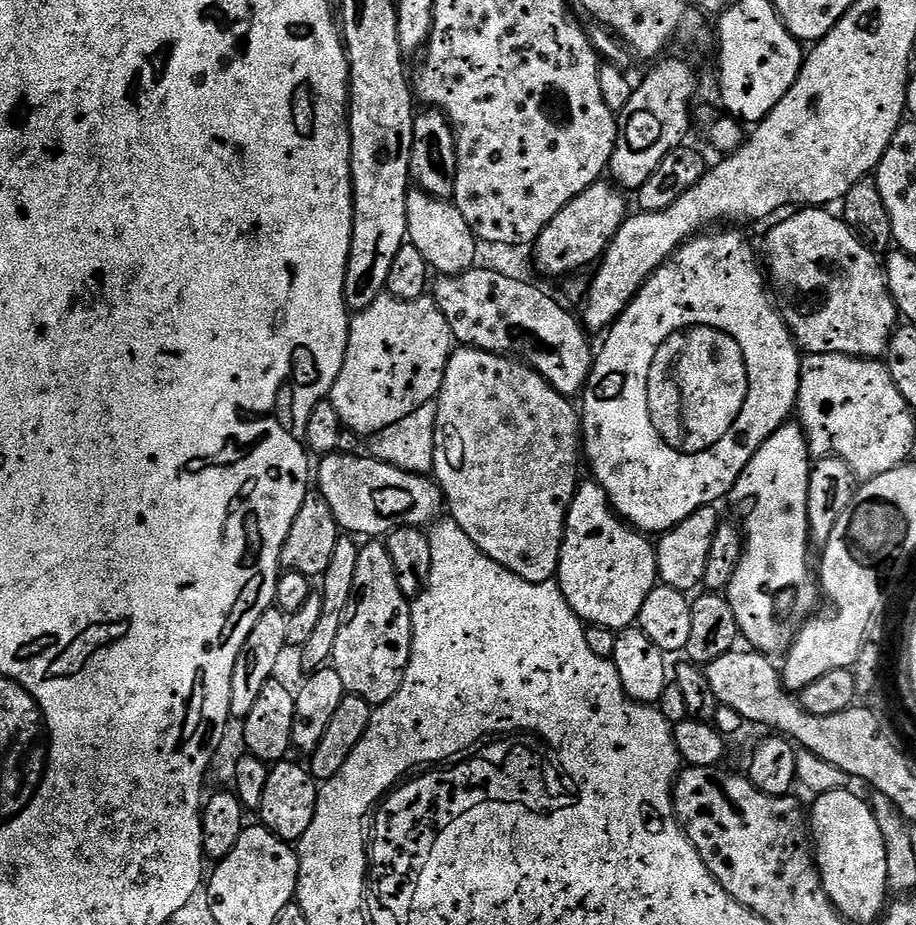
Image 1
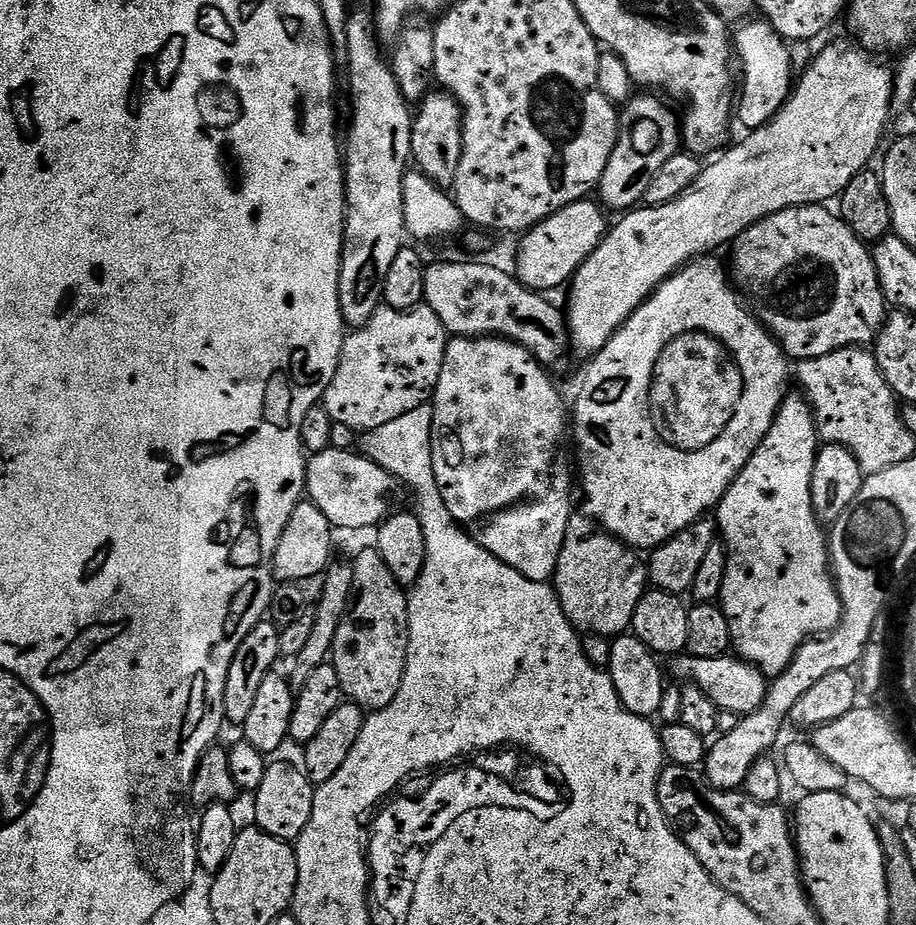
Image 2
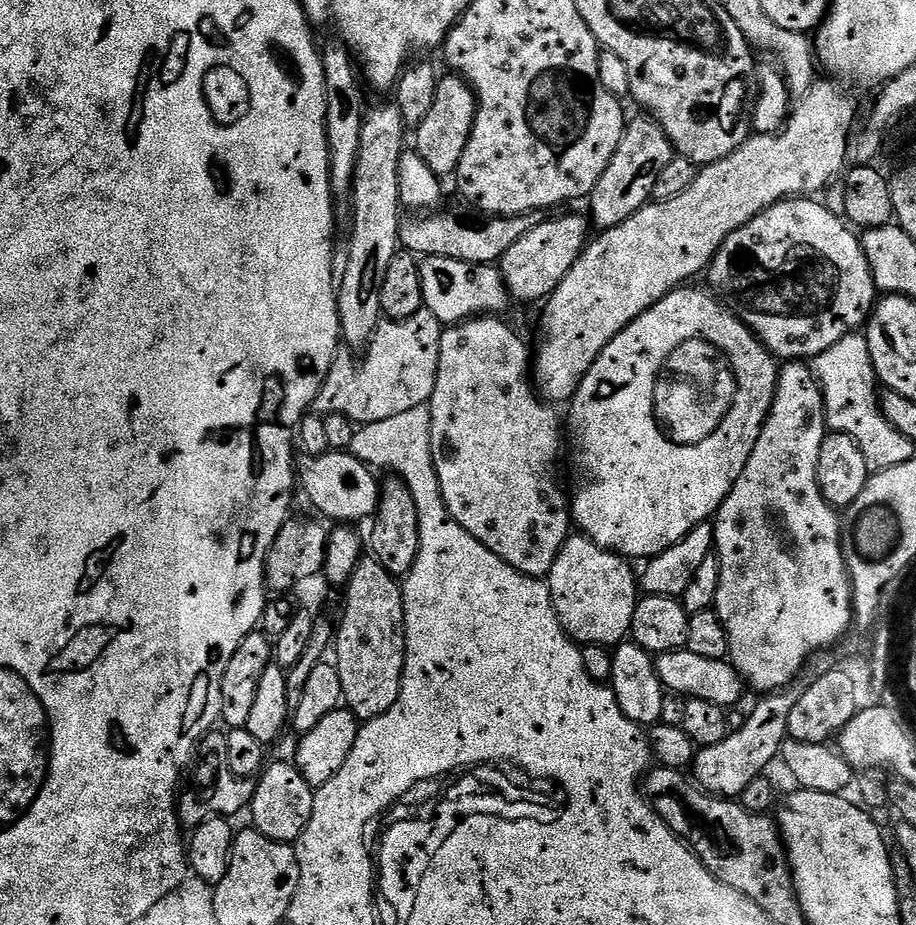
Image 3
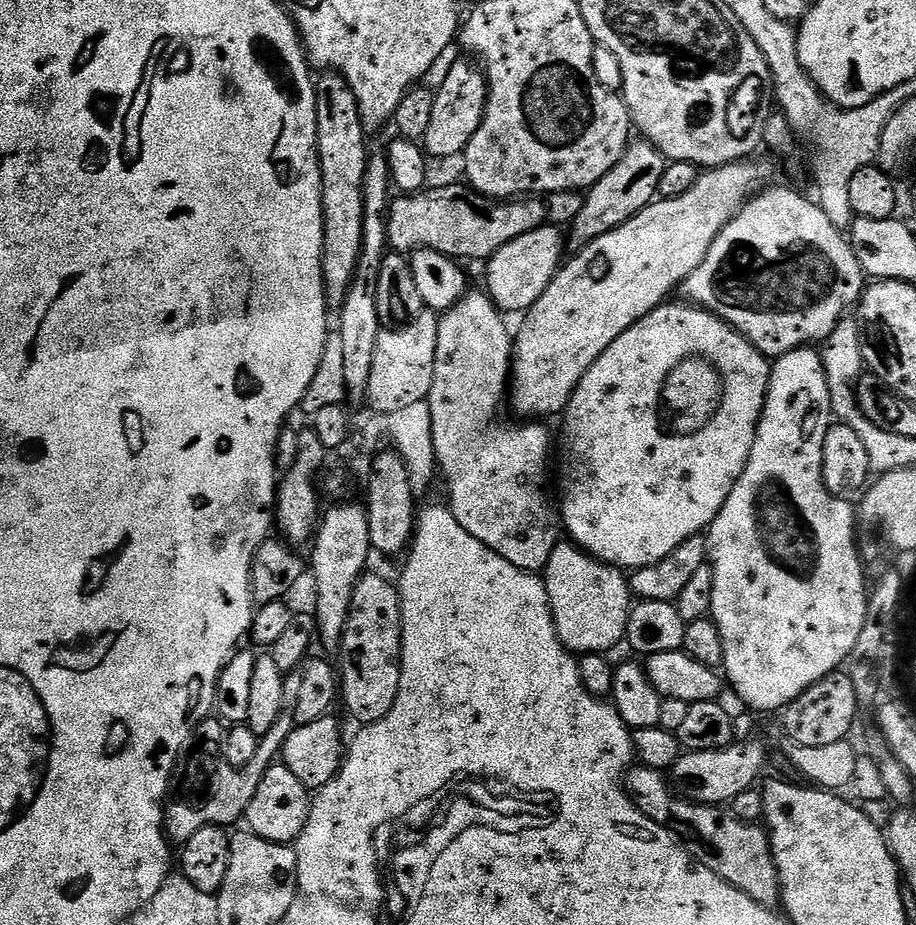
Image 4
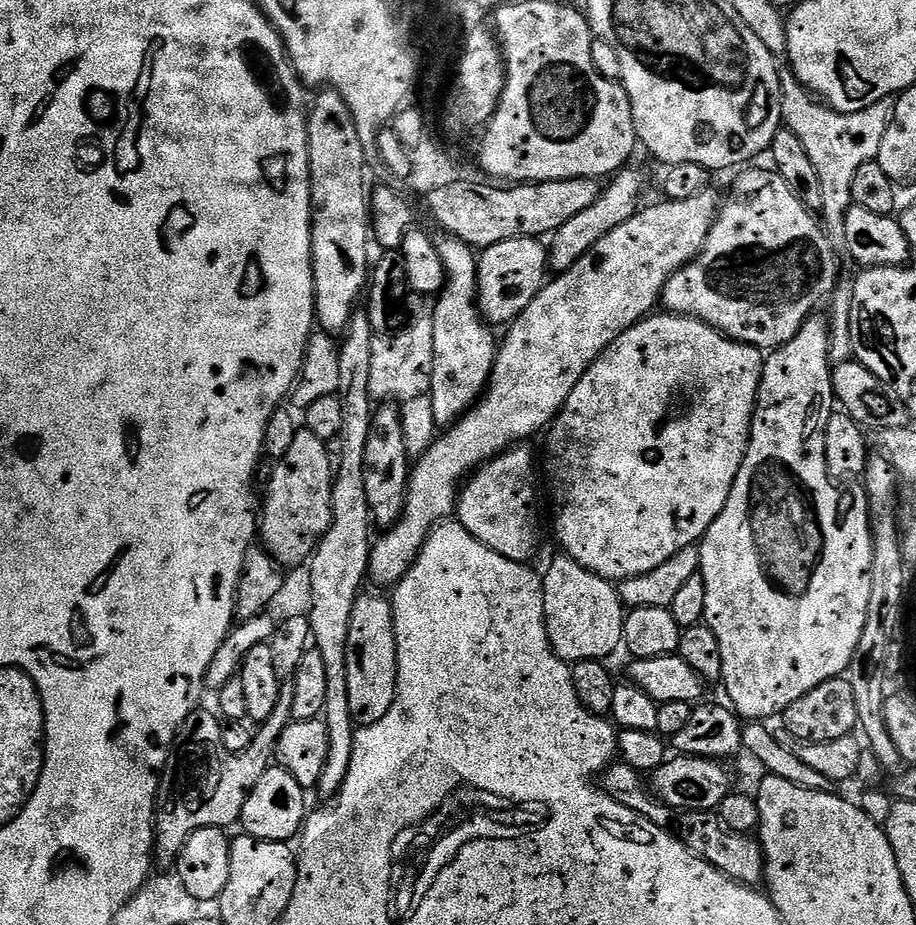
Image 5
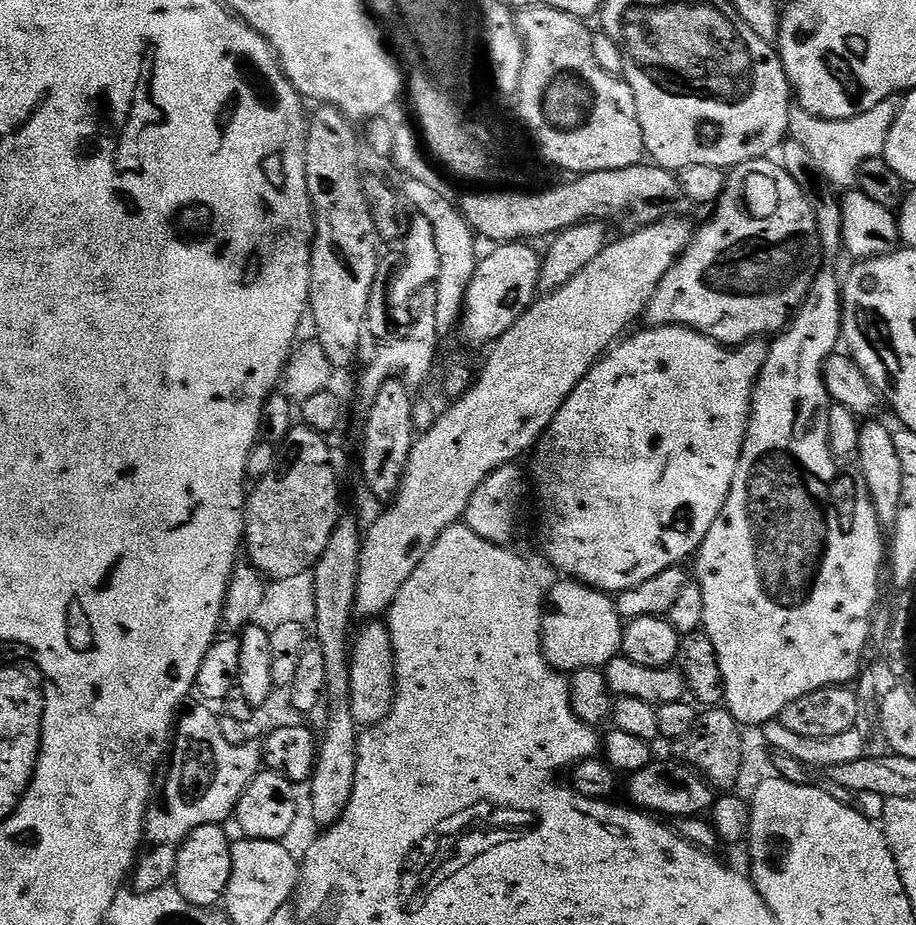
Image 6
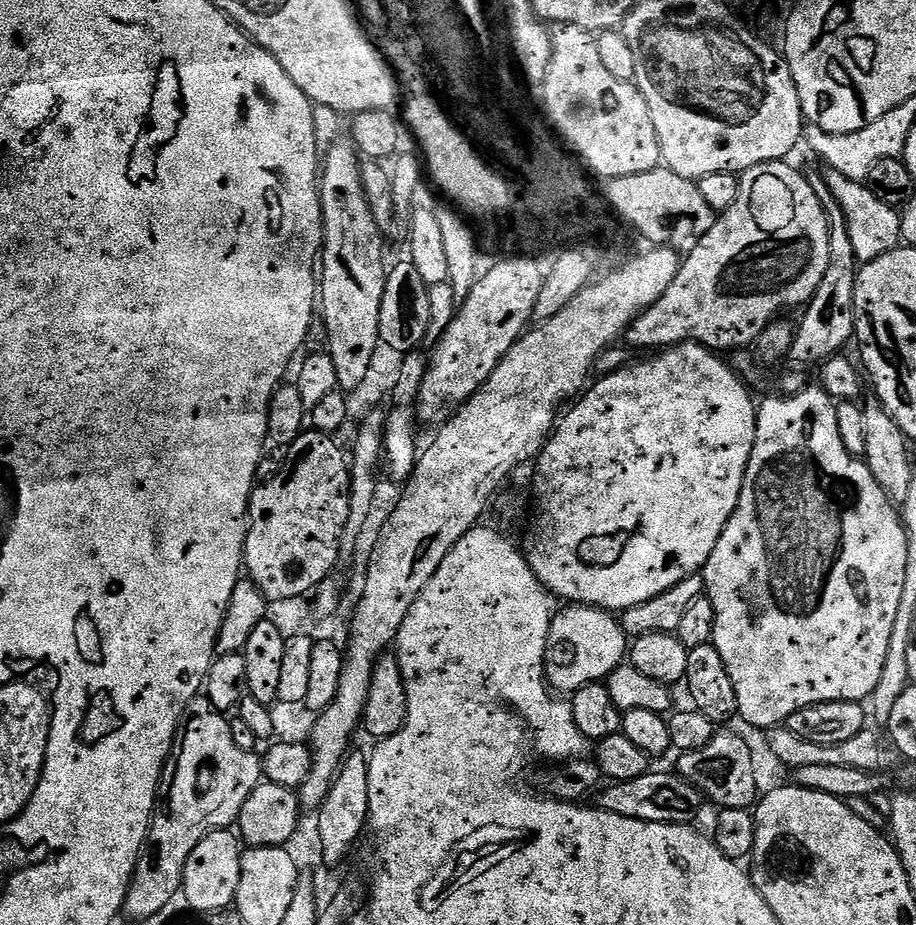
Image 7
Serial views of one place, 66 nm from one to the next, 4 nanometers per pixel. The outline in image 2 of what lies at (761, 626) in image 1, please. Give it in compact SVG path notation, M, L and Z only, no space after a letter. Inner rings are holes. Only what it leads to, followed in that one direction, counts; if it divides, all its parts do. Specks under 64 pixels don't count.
M792 390L784 397L779 410L776 412L774 422L762 438L758 450L746 462L746 466L734 478L734 482L726 490L726 494L721 498L718 507L714 512L714 519L718 525L719 535L722 537L724 551L728 553L726 558L726 574L722 582L720 599L718 601L726 614L726 622L730 622L730 638L732 639L732 648L739 659L745 660L748 664L754 664L765 677L775 678L782 674L782 670L794 658L794 654L808 640L811 640L823 633L831 632L838 626L840 615L844 607L840 601L840 595L836 589L836 581L832 575L832 565L830 563L830 540L826 535L825 525L816 516L814 502L812 501L812 475L814 474L814 462L818 451L818 437L816 434L816 419L812 416L812 408L808 405L807 399L799 391Z

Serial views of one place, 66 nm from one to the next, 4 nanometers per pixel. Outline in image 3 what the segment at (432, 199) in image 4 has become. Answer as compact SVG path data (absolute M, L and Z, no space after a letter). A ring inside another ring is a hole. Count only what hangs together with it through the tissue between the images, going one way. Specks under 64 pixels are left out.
M436 210L431 214L412 214L403 219L400 224L400 245L405 252L411 252L417 257L441 256L442 258L458 258L458 262L470 262L477 266L492 266L501 260L534 226L538 226L546 218L544 212L528 212L525 216L459 216L456 212Z

